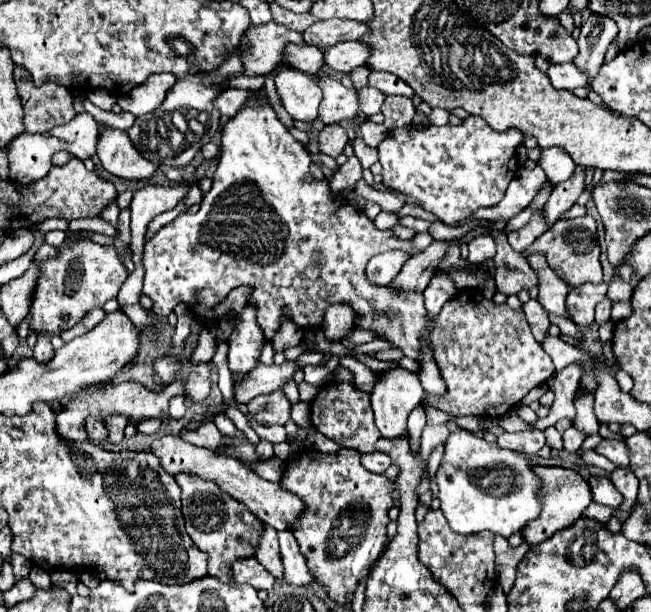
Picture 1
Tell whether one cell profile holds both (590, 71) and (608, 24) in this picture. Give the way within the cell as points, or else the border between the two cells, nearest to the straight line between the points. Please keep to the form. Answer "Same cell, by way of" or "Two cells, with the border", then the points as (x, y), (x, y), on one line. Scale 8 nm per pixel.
Same cell, by way of (602, 42)

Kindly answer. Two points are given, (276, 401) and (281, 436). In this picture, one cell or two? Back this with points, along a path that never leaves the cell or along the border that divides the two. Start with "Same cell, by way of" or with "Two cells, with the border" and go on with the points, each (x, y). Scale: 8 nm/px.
Two cells, with the border (249, 414), (260, 425), (284, 426)

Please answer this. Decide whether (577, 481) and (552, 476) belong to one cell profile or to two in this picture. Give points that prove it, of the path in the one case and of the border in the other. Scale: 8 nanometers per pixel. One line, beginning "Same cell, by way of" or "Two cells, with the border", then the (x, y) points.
Same cell, by way of (564, 478)

